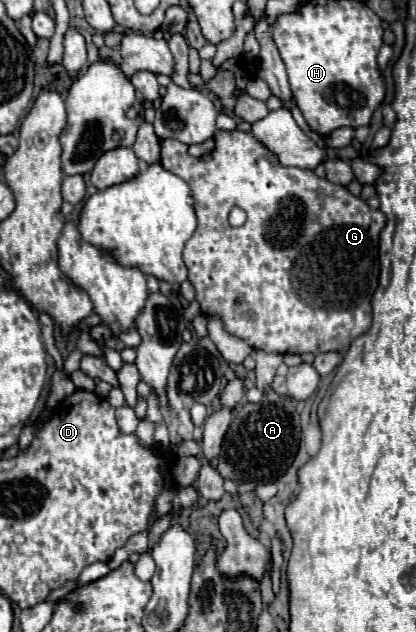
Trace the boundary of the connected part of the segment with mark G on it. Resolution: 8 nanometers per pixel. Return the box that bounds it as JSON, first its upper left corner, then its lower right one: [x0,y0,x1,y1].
[162,130,386,354]

